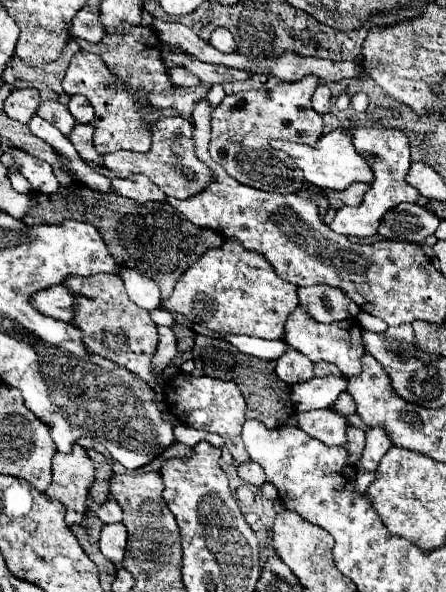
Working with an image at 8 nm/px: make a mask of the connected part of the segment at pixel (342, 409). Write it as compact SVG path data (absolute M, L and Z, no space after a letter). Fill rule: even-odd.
M344 391L344 393L340 393L340 397L336 399L336 403L330 409L340 413L342 417L350 417L350 415L356 413L356 401L348 391Z

